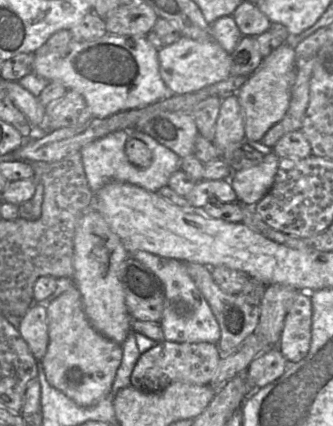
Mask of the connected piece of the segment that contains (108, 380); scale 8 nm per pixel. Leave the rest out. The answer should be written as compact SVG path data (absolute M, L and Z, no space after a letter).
M73 286L53 300L47 307L49 343L41 359L46 380L76 404L95 405L112 389L122 360L120 344L98 333L88 321L79 290Z

